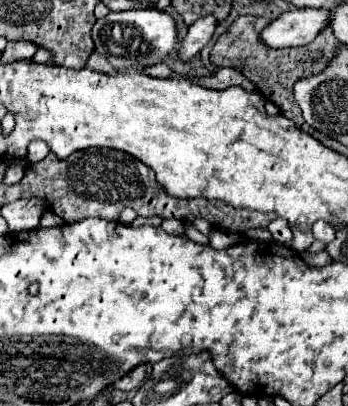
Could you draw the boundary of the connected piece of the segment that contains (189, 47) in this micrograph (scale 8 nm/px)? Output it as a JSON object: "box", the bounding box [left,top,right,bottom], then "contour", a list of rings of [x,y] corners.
{"box":[179,16,217,60],"contour":[[[205,16],[199,18],[195,24],[189,26],[189,32],[183,40],[183,52],[179,52],[179,56],[183,60],[191,60],[193,56],[197,56],[201,52],[201,48],[211,40],[211,36],[215,34],[217,28],[217,18],[215,16]]]}

